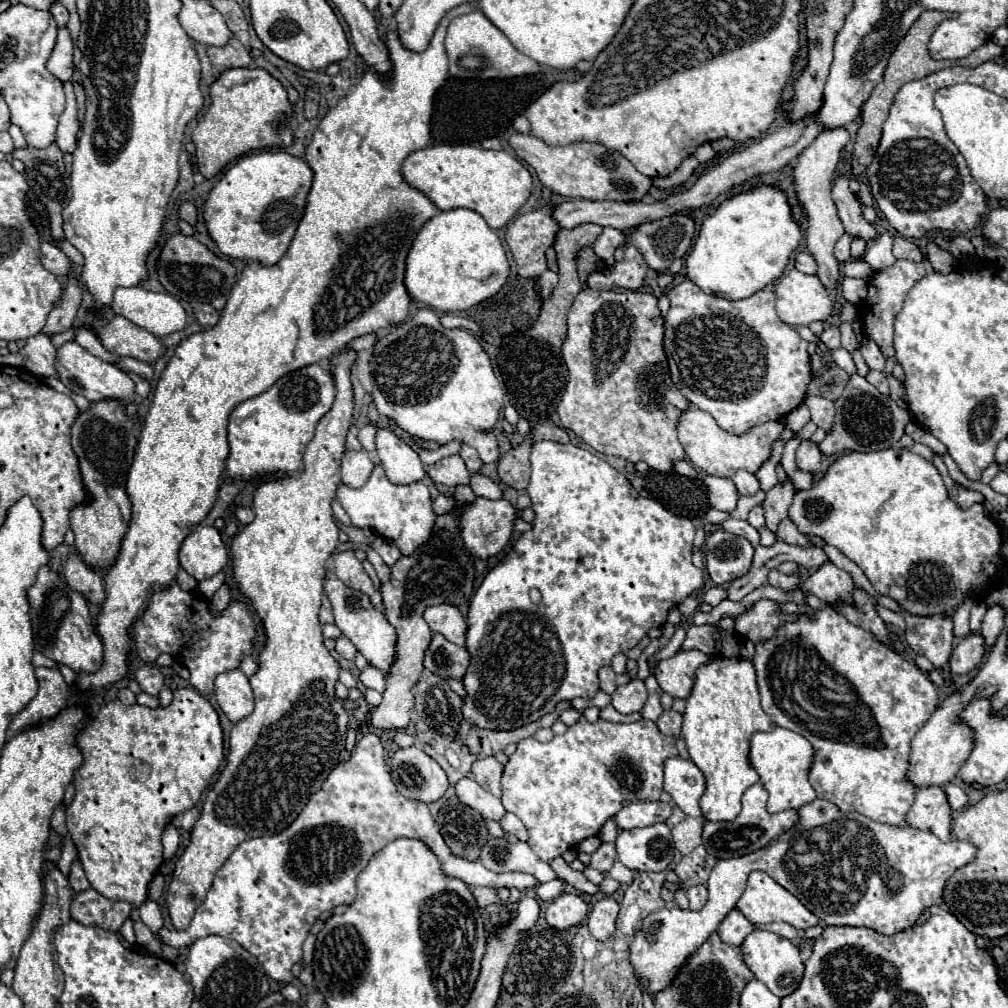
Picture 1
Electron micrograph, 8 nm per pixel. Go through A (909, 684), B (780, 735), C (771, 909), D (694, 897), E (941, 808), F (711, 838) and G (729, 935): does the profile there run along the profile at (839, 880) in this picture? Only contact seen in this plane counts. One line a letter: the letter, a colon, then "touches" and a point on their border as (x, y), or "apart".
A: touches (860, 813)
B: touches (807, 803)
C: touches (782, 887)
D: touches (704, 904)
E: touches (931, 832)
F: touches (766, 844)
G: touches (725, 917)

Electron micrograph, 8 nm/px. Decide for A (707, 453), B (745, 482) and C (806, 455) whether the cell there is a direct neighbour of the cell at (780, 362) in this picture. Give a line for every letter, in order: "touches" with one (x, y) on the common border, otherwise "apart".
A: touches (725, 429)
B: apart
C: apart

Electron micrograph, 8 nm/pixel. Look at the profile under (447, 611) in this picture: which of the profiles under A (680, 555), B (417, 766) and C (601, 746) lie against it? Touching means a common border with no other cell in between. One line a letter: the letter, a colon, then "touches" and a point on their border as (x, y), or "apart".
A: touches (467, 628)
B: apart
C: apart

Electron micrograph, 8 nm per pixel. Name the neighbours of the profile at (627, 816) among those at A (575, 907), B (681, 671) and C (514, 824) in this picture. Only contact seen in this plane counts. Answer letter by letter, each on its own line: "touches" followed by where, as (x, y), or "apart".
A: apart
B: apart
C: apart

